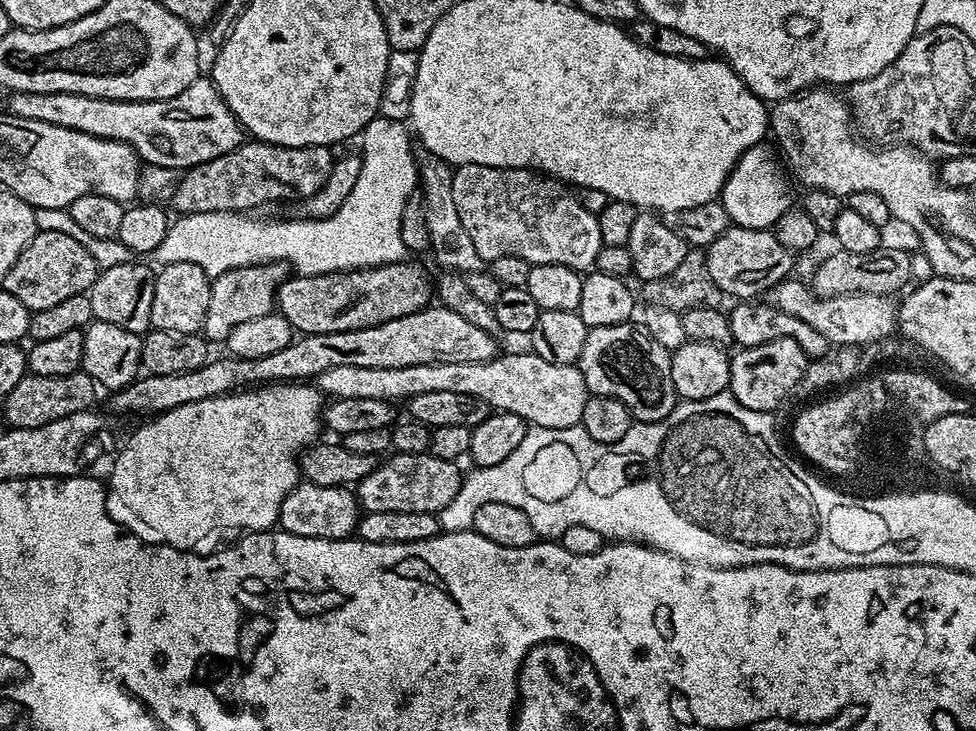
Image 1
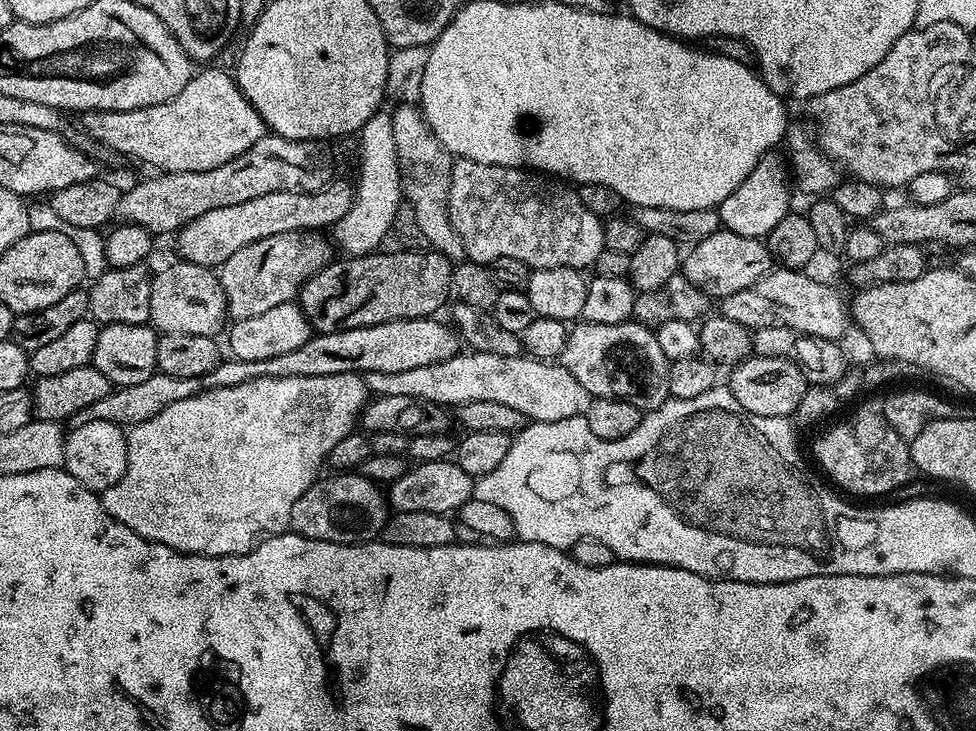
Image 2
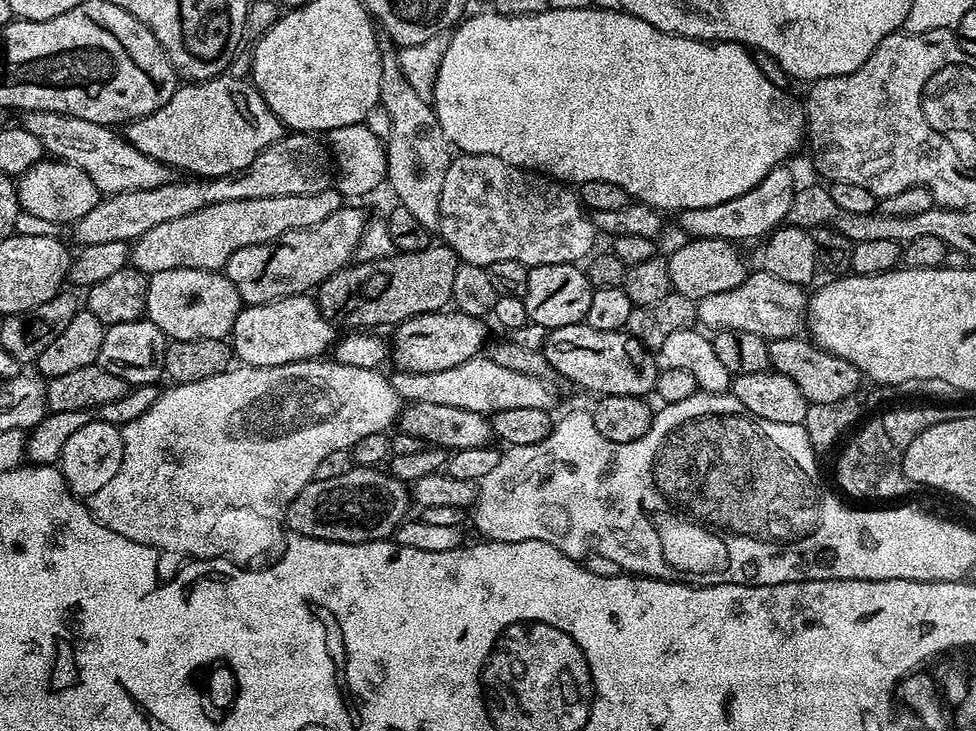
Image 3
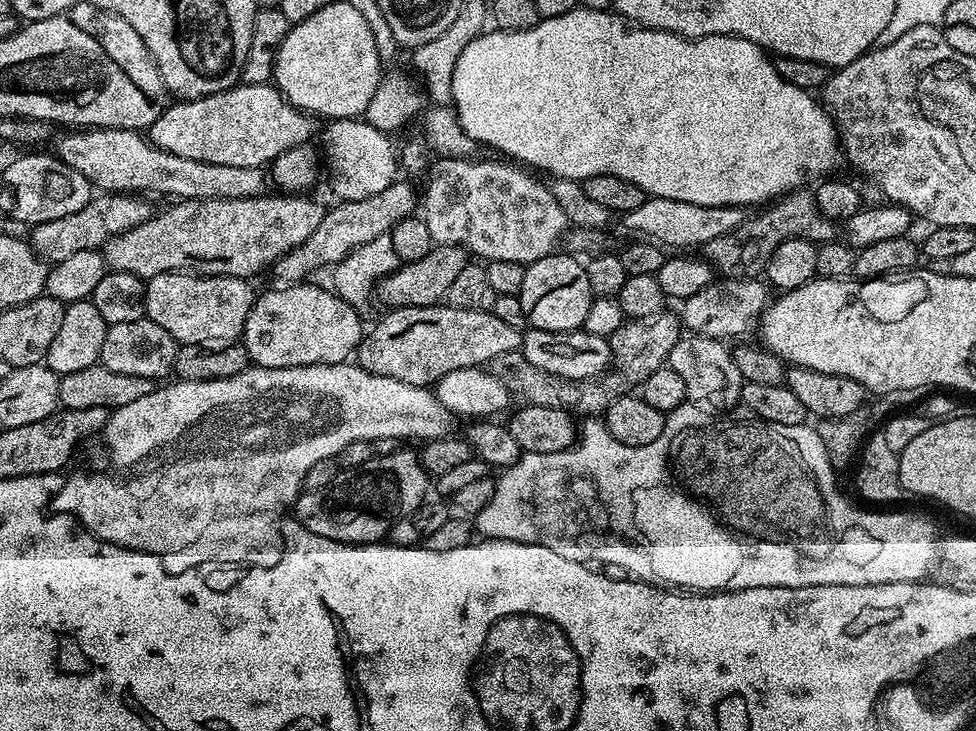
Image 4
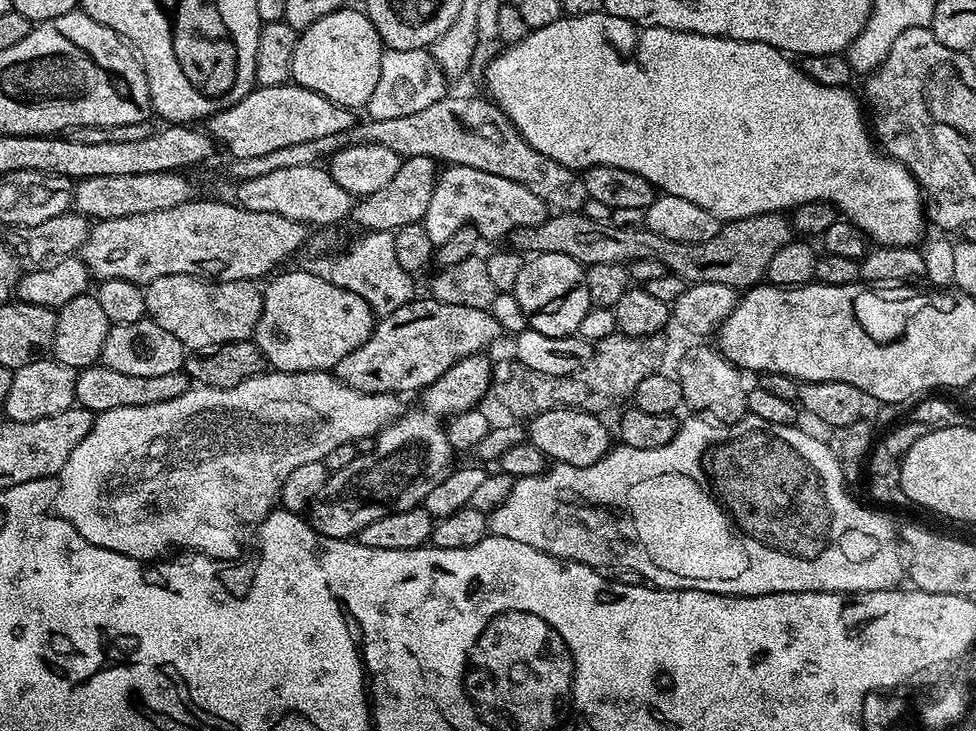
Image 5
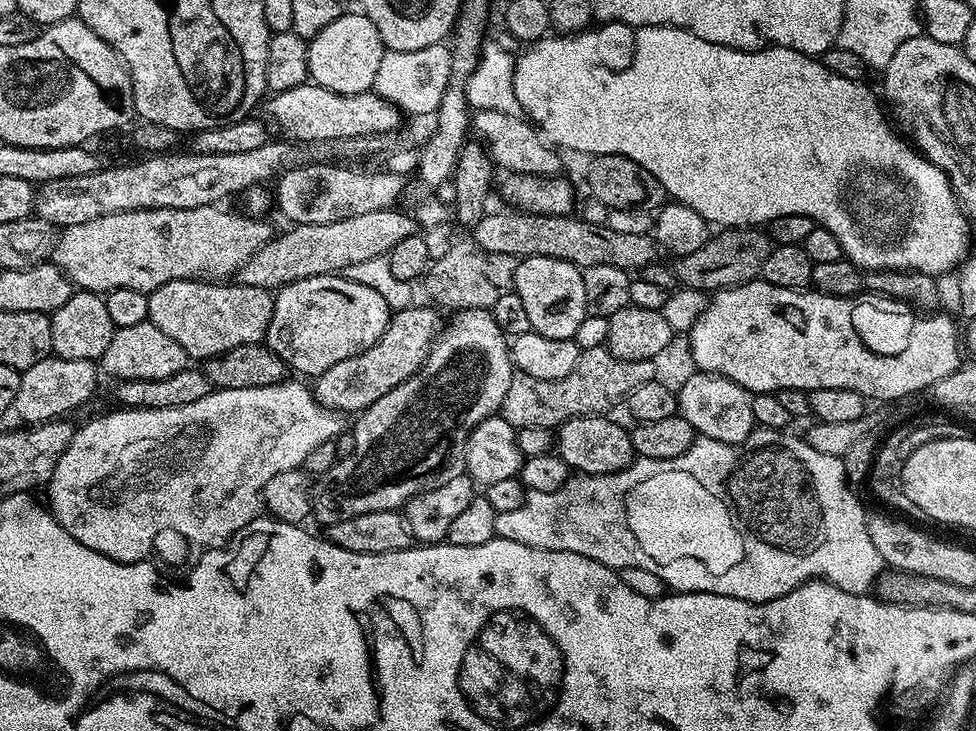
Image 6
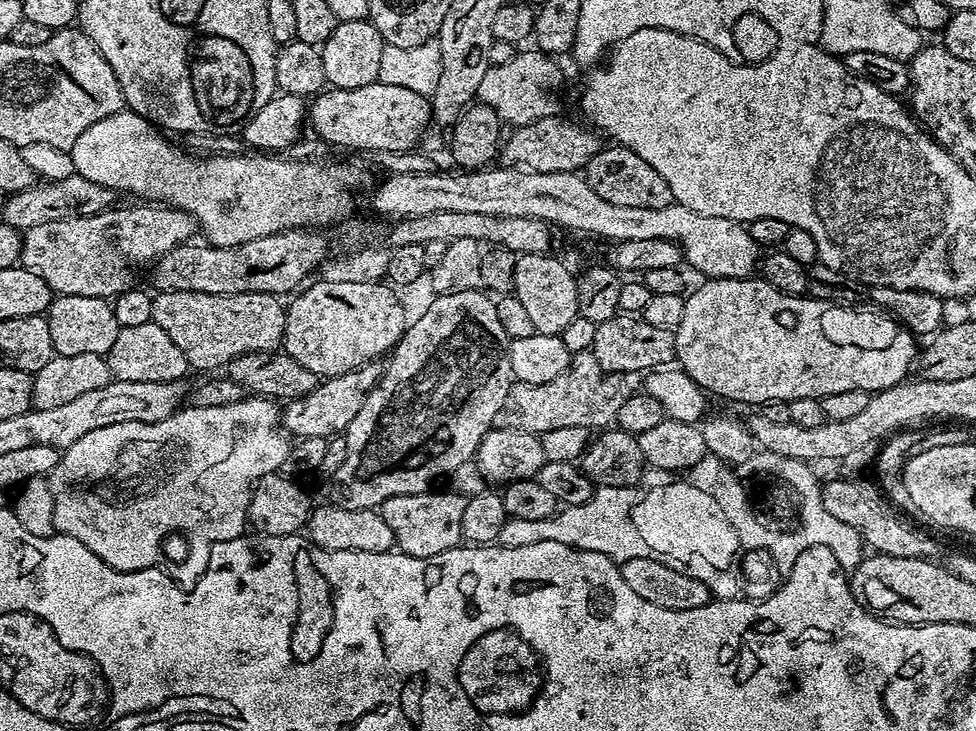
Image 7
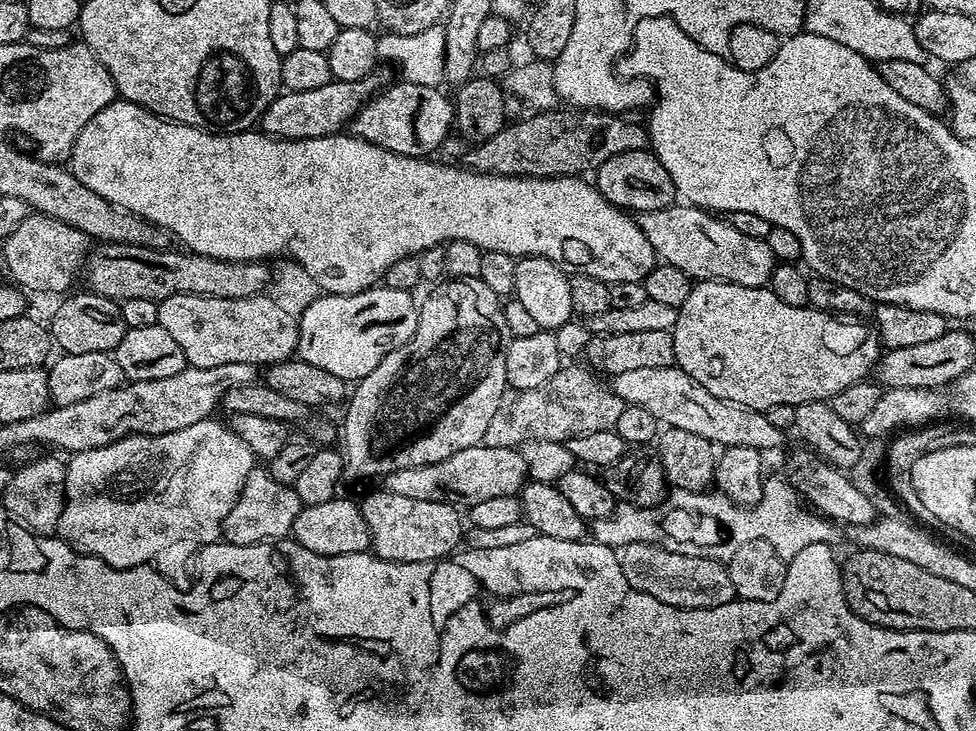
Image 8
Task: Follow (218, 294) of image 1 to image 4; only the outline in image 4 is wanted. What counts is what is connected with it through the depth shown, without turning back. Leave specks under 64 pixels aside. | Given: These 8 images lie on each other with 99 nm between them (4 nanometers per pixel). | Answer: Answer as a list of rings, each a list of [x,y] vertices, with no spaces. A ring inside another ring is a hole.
[[[397,178],[380,194],[373,194],[370,198],[358,201],[341,200],[333,204],[333,208],[329,207],[325,211],[318,230],[314,230],[314,234],[310,234],[310,238],[306,238],[302,246],[290,250],[272,265],[271,275],[276,275],[281,285],[305,283],[309,278],[315,277],[312,275],[319,268],[331,269],[352,251],[357,250],[358,246],[373,241],[378,235],[391,233],[392,228],[398,226],[398,222],[417,211],[418,192],[415,192],[403,178]]]

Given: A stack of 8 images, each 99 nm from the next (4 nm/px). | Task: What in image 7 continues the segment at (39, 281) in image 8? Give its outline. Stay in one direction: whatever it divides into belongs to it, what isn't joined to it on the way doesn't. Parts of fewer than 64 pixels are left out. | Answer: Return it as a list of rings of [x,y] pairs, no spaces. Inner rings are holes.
[[[140,206],[144,208],[113,207],[97,216],[75,216],[62,218],[62,222],[46,222],[43,226],[34,226],[23,233],[24,241],[20,251],[20,264],[37,272],[50,286],[56,296],[102,296],[114,298],[120,292],[137,283],[136,268],[155,264],[162,254],[174,250],[179,244],[189,243],[193,239],[194,221],[191,216],[176,208],[167,206]]]

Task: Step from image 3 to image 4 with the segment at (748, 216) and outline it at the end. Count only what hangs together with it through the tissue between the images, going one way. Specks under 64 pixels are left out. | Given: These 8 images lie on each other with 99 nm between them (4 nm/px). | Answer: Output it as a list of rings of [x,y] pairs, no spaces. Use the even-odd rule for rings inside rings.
[[[645,198],[638,210],[623,213],[622,220],[630,231],[647,238],[668,250],[700,250],[706,242],[738,230],[746,219],[743,207],[734,206],[694,206],[694,202],[674,202],[674,198]]]

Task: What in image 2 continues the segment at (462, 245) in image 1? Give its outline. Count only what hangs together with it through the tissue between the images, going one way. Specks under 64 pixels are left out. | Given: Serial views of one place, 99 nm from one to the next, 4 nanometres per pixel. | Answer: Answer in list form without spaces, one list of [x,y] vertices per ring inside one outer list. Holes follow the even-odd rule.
[[[397,103],[395,107],[391,109],[391,113],[394,122],[394,147],[398,150],[400,163],[403,199],[414,210],[422,234],[426,234],[428,248],[453,262],[463,261],[465,254],[462,238],[458,238],[458,230],[454,230],[448,213],[450,174],[454,157],[451,152],[444,149],[442,142],[438,142],[417,105]]]

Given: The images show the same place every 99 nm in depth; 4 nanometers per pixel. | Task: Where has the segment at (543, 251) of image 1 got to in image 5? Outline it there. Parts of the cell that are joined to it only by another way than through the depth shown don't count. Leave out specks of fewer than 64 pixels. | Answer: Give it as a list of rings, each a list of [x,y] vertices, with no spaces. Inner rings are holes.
[[[454,164],[445,167],[437,175],[434,194],[430,197],[430,206],[426,206],[422,221],[433,246],[444,244],[446,238],[452,237],[462,226],[472,224],[480,212],[480,200],[484,199],[492,200],[492,232],[496,236],[503,232],[511,234],[517,228],[533,228],[550,215],[548,205],[538,198],[538,194],[526,190],[526,186],[510,182],[510,178],[498,178],[498,174],[486,174],[482,170]]]

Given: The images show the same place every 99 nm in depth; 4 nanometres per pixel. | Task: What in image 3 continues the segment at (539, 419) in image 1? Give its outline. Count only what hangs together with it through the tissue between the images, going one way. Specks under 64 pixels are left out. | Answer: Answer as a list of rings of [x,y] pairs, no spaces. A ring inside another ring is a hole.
[[[484,354],[462,362],[462,366],[450,366],[450,370],[433,372],[396,370],[393,373],[390,376],[392,385],[404,402],[435,402],[441,406],[458,406],[462,410],[474,410],[485,414],[518,408],[555,409],[556,392],[549,381],[530,378],[530,374],[518,374],[515,370],[506,370],[503,366],[490,362]]]

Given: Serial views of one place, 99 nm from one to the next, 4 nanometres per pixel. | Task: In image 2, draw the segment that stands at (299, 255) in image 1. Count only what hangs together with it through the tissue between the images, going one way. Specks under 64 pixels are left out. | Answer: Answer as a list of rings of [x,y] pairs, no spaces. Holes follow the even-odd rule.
[[[388,110],[375,112],[362,125],[358,133],[360,139],[360,181],[355,181],[356,197],[350,206],[350,214],[334,225],[334,244],[341,253],[349,256],[367,256],[377,251],[384,239],[389,239],[394,222],[394,214],[402,201],[400,187],[400,163],[398,150],[394,147],[394,122]]]

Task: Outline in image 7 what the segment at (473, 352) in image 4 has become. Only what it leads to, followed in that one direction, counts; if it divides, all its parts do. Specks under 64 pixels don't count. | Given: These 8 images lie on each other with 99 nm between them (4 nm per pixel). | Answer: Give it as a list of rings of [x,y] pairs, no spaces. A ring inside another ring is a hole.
[[[369,362],[353,372],[321,379],[316,388],[310,390],[310,394],[289,400],[283,405],[280,414],[283,431],[292,438],[331,438],[341,435],[350,422],[354,422],[358,410],[362,410],[362,402],[366,402],[370,390],[380,381],[381,371],[379,363]]]

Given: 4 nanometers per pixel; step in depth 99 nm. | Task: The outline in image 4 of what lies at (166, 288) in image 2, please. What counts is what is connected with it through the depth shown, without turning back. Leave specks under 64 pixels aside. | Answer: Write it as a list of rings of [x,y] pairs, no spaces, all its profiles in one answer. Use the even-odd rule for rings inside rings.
[[[163,272],[157,276],[147,277],[144,285],[144,315],[158,326],[162,326],[166,334],[173,336],[177,345],[216,346],[221,342],[236,342],[243,337],[246,318],[258,295],[257,289],[252,289],[248,284],[251,283],[243,276],[202,276],[187,272]]]

